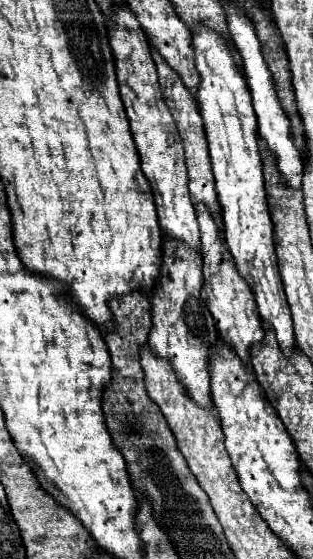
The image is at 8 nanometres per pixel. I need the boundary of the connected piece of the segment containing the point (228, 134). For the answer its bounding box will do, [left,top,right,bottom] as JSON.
[192,27,294,355]

